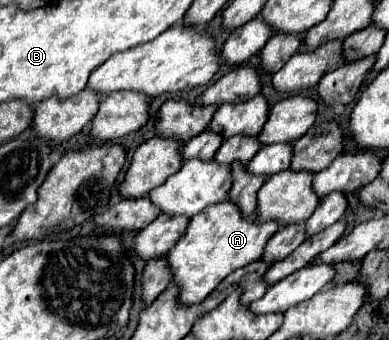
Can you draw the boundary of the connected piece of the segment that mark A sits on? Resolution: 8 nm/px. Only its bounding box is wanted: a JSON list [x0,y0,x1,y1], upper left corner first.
[168,200,280,304]

